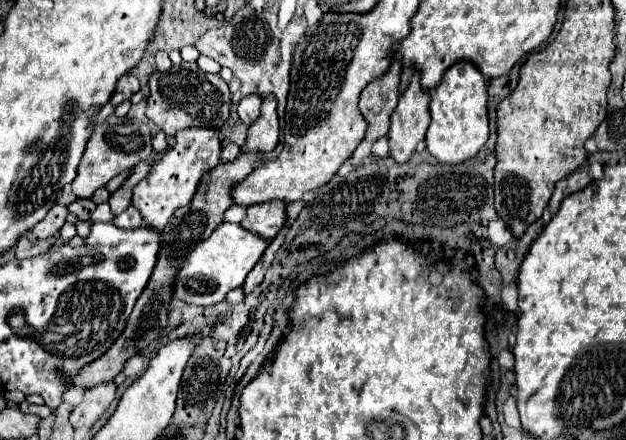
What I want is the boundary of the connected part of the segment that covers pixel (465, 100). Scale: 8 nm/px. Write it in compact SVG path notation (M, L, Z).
M457 62L445 74L443 82L431 92L431 124L425 134L427 152L439 162L461 164L473 158L489 138L487 118L487 82L471 62Z

